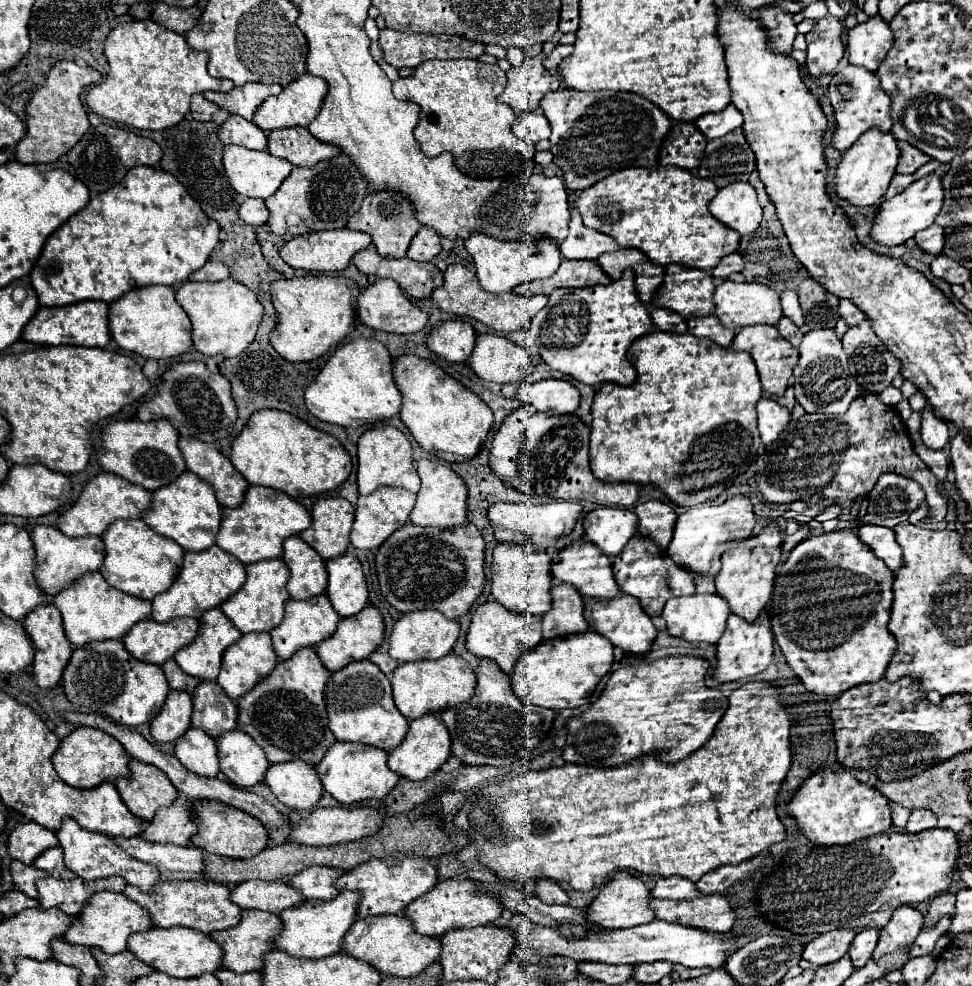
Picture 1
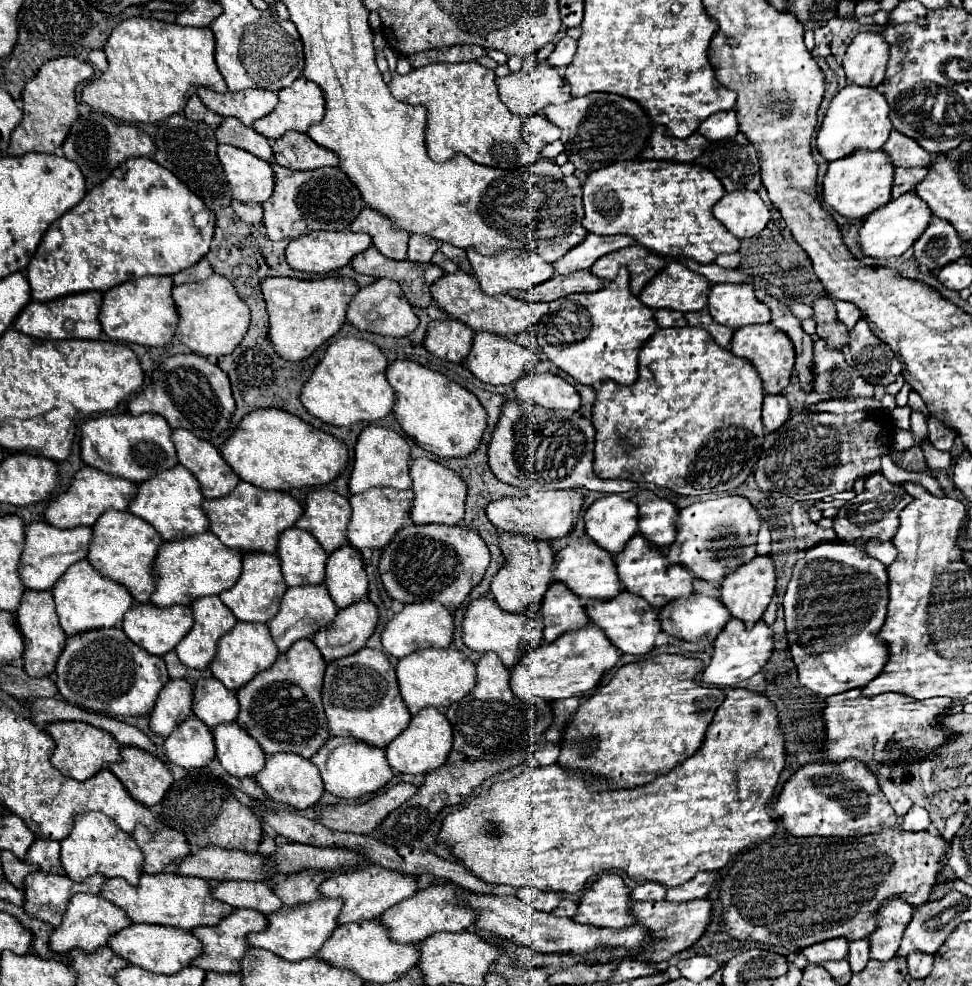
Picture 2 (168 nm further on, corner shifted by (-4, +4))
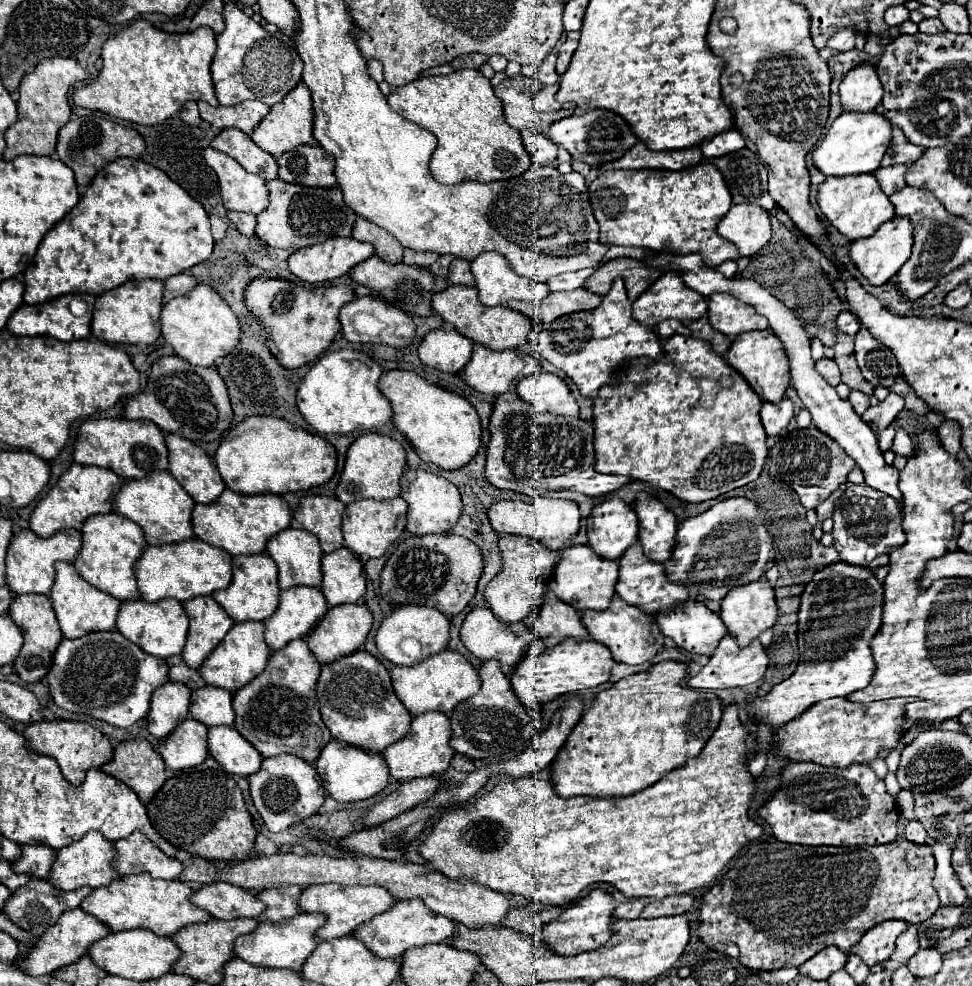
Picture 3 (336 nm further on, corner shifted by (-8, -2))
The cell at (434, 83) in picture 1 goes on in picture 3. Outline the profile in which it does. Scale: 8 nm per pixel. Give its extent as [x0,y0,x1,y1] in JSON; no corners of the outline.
[388,70,532,184]

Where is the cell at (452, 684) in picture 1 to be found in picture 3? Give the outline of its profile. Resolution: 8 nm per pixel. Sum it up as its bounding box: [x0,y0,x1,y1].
[390,650,480,716]

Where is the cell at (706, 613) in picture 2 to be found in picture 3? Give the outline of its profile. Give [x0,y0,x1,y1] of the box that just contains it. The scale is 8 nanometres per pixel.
[656,602,726,656]

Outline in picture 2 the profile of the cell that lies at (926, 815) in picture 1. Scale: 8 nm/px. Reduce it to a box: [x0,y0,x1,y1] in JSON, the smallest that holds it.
[902,806,930,832]

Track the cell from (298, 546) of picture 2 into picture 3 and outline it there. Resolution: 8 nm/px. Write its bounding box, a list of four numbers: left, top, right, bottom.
[266,528,322,590]

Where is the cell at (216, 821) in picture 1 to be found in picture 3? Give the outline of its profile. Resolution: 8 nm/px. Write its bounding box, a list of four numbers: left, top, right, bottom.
[146,758,258,862]

